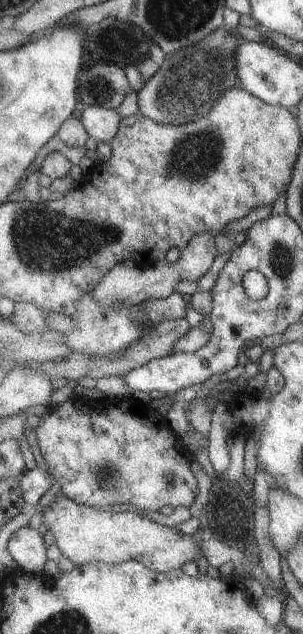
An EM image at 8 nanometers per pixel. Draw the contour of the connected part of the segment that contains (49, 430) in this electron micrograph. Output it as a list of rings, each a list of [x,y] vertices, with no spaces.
[[[140,396],[117,398],[106,406],[106,410],[100,412],[94,410],[90,414],[72,410],[70,416],[68,404],[70,400],[54,405],[51,412],[42,416],[36,428],[39,448],[47,464],[45,468],[52,474],[57,484],[61,485],[61,494],[79,505],[103,510],[115,504],[132,504],[138,511],[152,512],[167,505],[173,508],[192,506],[192,502],[198,496],[198,482],[194,472],[190,470],[190,462],[186,462],[188,458],[182,454],[182,450],[176,448],[175,430],[168,426],[167,418],[164,415],[162,418],[162,415],[154,412],[152,408],[146,408],[146,399]]]

